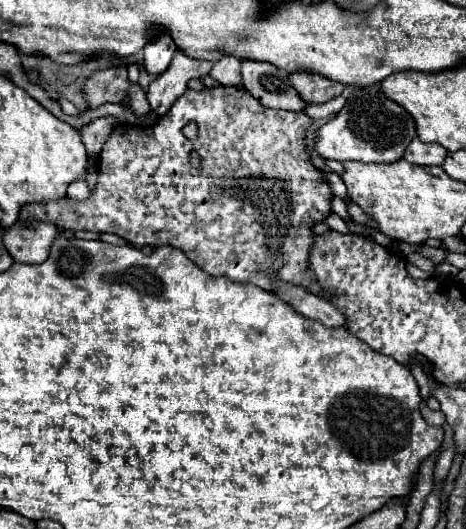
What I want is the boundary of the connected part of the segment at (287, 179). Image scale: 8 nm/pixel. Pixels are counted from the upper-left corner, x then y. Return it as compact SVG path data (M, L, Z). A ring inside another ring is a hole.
M216 87L216 89L204 89L200 93L188 89L184 95L180 95L180 99L176 99L176 103L170 107L170 111L166 115L162 115L154 125L142 127L142 125L130 125L130 123L120 123L114 127L110 139L104 143L100 155L98 155L98 183L96 187L90 191L88 199L84 201L76 201L72 197L62 197L56 201L44 201L44 203L26 203L20 209L18 219L20 221L48 221L54 223L56 227L62 227L64 231L98 231L98 233L114 233L120 235L124 239L128 239L134 247L140 245L170 245L176 249L182 249L186 253L186 257L196 263L200 269L204 269L208 275L214 277L228 277L230 281L240 281L240 283L254 283L266 291L272 291L272 277L278 275L282 281L286 283L294 283L300 285L316 295L322 293L320 285L316 283L316 279L312 279L312 275L306 269L306 259L308 259L308 249L312 245L312 231L310 225L314 221L322 221L328 213L330 213L330 197L332 191L330 187L322 181L318 169L310 163L306 145L304 145L304 131L306 127L312 123L312 119L308 115L302 113L294 113L294 111L276 111L276 109L268 109L262 107L256 99L252 99L252 95L248 95L248 91L238 89L238 87ZM188 121L196 121L198 123L198 139L190 141L184 137L182 127ZM190 151L200 151L202 157L202 165L200 169L194 169L188 163Z

